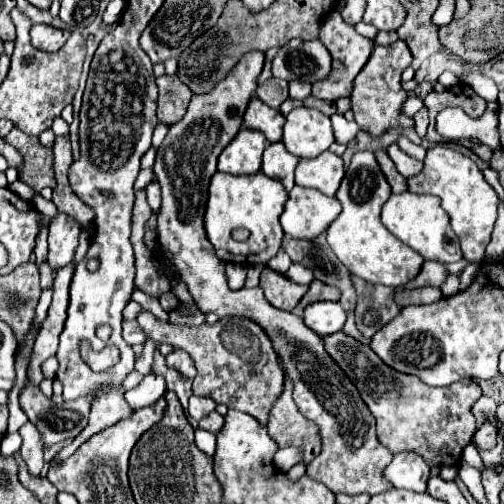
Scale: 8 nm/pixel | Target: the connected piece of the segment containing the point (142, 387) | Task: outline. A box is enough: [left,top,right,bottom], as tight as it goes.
[125,373,165,409]

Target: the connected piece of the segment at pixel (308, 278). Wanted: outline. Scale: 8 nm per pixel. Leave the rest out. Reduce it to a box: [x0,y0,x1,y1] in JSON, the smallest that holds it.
[287,265,313,285]

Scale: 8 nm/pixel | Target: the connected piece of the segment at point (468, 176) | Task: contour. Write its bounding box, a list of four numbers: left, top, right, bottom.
[407,145,499,263]

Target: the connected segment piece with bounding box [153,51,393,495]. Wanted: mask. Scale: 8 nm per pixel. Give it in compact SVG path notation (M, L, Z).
M251 51L245 55L245 59L241 59L241 63L237 63L237 67L229 73L225 83L219 83L209 95L193 95L185 117L169 127L167 137L157 149L153 167L163 193L159 243L165 255L179 269L181 279L187 283L199 311L215 313L217 317L249 317L263 325L267 335L273 339L273 347L281 355L287 375L295 385L293 399L299 411L321 429L323 449L309 463L307 475L323 483L333 493L377 495L393 487L383 477L383 471L391 463L393 455L377 441L375 417L361 399L359 391L341 371L341 367L329 359L321 337L311 331L301 317L271 307L259 287L239 291L229 289L225 279L225 263L217 259L203 229L207 187L213 173L217 171L217 157L243 125L243 113L249 99L255 95L263 61L265 55L261 51Z

